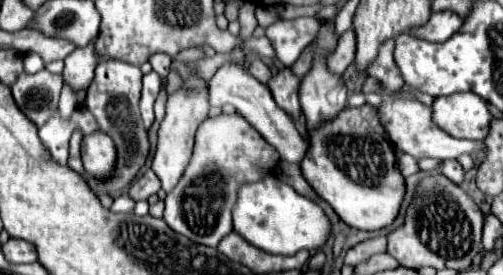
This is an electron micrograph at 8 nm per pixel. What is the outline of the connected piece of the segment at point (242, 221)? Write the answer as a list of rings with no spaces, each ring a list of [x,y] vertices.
[[[267,173],[261,181],[241,183],[237,189],[237,203],[233,207],[233,229],[251,245],[277,255],[295,255],[301,249],[317,249],[327,241],[331,231],[323,209],[297,195],[293,187]]]

